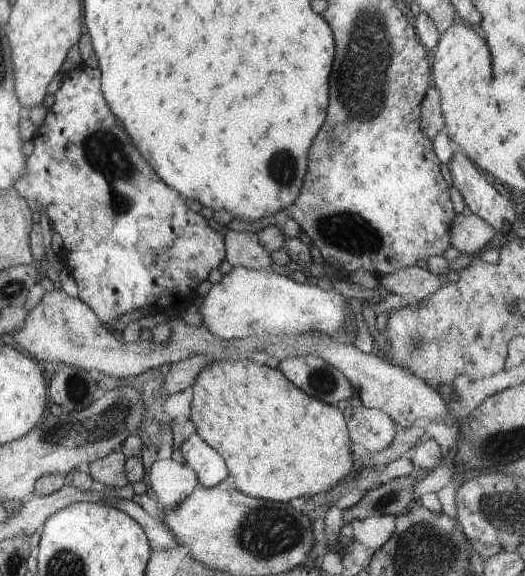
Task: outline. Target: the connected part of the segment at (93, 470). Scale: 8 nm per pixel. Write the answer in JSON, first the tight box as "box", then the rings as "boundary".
{"box":[89,450,130,487],"boundary":[[[114,450],[89,464],[89,473],[93,480],[105,486],[124,487],[130,483],[124,471],[125,461],[123,453]]]}

